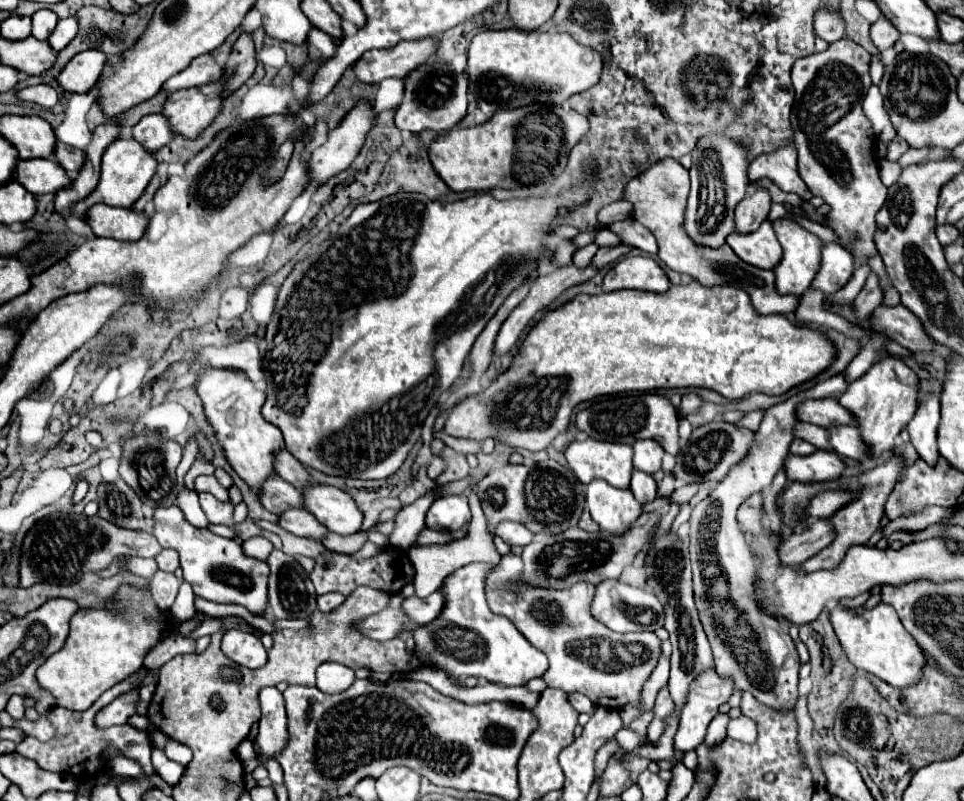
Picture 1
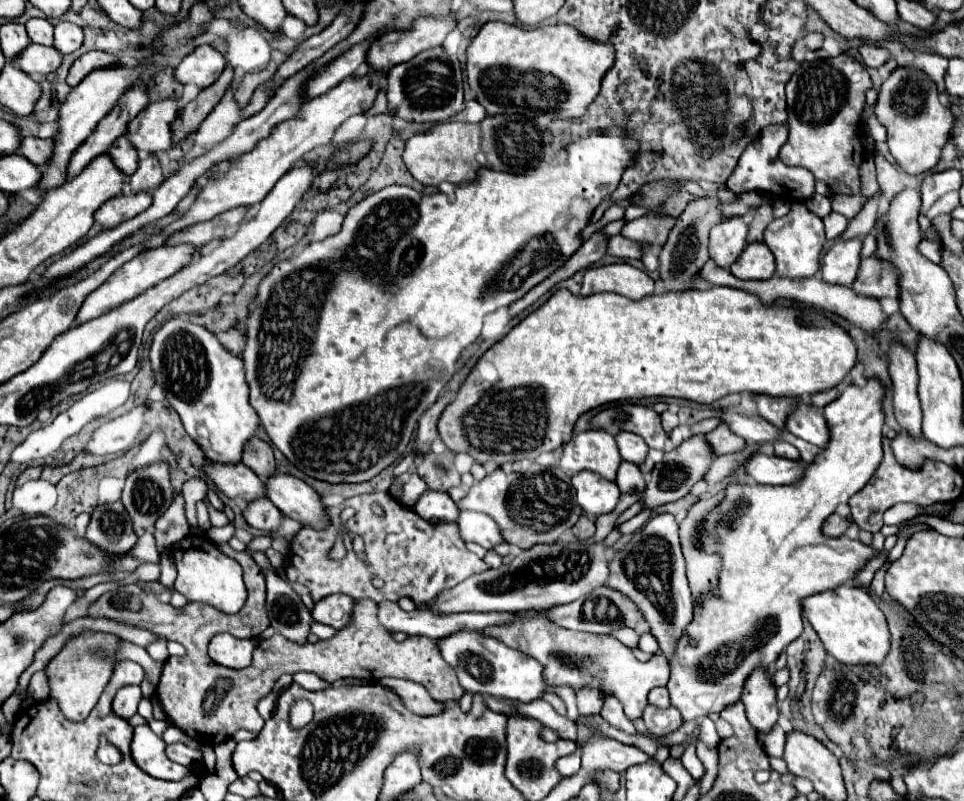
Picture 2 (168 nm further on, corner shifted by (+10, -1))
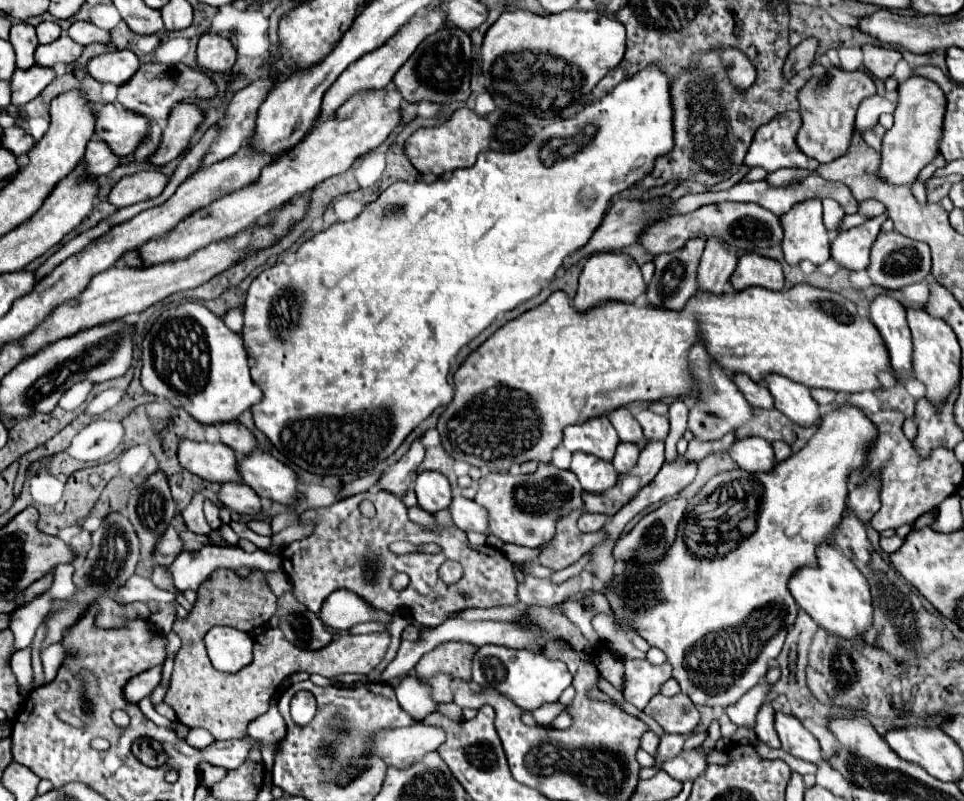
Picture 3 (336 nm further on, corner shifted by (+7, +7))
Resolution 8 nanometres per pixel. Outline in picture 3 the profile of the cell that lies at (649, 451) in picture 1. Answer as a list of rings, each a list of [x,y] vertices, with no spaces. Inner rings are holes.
[[[625,406],[607,412],[607,418],[615,426],[615,430],[623,442],[637,442],[643,438],[643,430],[639,428],[639,422],[633,418],[633,414]]]

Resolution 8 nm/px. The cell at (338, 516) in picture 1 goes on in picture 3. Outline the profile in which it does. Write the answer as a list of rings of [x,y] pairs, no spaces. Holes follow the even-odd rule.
[[[251,452],[237,462],[241,482],[253,488],[261,498],[273,502],[291,504],[295,502],[297,476],[295,472],[273,458],[269,452]]]

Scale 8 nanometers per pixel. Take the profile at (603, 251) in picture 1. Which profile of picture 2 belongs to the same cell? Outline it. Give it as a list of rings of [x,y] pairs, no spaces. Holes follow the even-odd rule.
[[[612,236],[606,244],[606,254],[618,258],[640,258],[640,242],[632,242],[624,236]]]

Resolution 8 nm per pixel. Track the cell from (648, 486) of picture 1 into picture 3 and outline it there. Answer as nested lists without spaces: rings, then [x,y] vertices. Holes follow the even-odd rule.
[[[619,442],[615,458],[613,458],[613,466],[617,472],[627,472],[627,468],[631,468],[631,464],[635,464],[639,456],[639,448],[637,444],[631,442]]]

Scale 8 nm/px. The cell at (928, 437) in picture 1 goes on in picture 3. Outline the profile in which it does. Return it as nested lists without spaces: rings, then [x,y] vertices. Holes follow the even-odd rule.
[[[881,294],[871,302],[869,318],[879,328],[887,344],[895,376],[899,380],[911,378],[911,332],[905,320],[905,308],[895,298]]]

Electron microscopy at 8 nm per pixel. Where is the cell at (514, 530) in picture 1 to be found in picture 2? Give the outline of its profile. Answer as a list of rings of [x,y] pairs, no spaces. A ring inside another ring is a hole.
[[[468,510],[460,512],[458,528],[466,542],[476,542],[488,550],[504,542],[498,524],[482,512],[468,512]]]

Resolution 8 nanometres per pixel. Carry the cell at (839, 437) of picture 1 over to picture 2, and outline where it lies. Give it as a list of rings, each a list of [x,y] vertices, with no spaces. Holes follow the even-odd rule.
[[[802,404],[802,408],[796,408],[792,416],[788,416],[786,430],[818,448],[826,448],[830,442],[830,428],[822,416],[822,410],[808,404]]]

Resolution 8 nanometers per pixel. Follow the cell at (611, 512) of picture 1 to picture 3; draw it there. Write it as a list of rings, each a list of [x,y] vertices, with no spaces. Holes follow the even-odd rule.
[[[583,452],[573,454],[569,470],[577,474],[583,490],[587,490],[587,492],[605,492],[607,488],[611,488],[615,484],[615,476],[617,476],[611,462],[599,460],[595,456],[583,454]]]

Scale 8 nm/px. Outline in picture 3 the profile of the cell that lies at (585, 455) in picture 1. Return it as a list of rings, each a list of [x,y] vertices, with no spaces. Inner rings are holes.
[[[607,416],[589,418],[583,424],[567,426],[563,446],[571,452],[587,452],[601,460],[611,462],[615,448],[619,444],[619,436],[613,428],[613,424],[607,420]]]

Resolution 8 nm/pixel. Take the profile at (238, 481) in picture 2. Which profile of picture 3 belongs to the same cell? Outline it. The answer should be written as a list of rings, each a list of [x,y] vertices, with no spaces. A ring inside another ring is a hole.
[[[179,440],[177,444],[177,460],[179,464],[201,476],[207,482],[221,484],[223,480],[239,480],[235,472],[237,456],[225,444],[209,444],[195,440]]]

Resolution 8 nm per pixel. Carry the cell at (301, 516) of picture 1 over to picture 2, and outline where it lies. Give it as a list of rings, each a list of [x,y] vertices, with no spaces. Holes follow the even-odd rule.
[[[262,498],[262,500],[246,504],[244,518],[252,528],[258,528],[264,532],[274,532],[280,528],[280,524],[284,522],[286,516],[268,498]]]

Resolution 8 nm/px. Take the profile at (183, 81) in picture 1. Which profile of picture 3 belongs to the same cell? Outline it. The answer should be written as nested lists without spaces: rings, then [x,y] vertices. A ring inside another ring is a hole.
[[[203,34],[197,46],[197,64],[201,70],[209,72],[227,72],[233,68],[237,60],[237,52],[229,38],[219,34]]]

